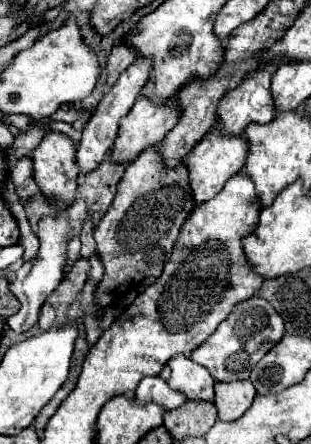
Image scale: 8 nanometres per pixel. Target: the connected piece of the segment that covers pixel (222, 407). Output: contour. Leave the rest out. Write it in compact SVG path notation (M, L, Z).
M249 381L241 383L215 383L215 407L221 421L239 419L253 403L255 389Z

